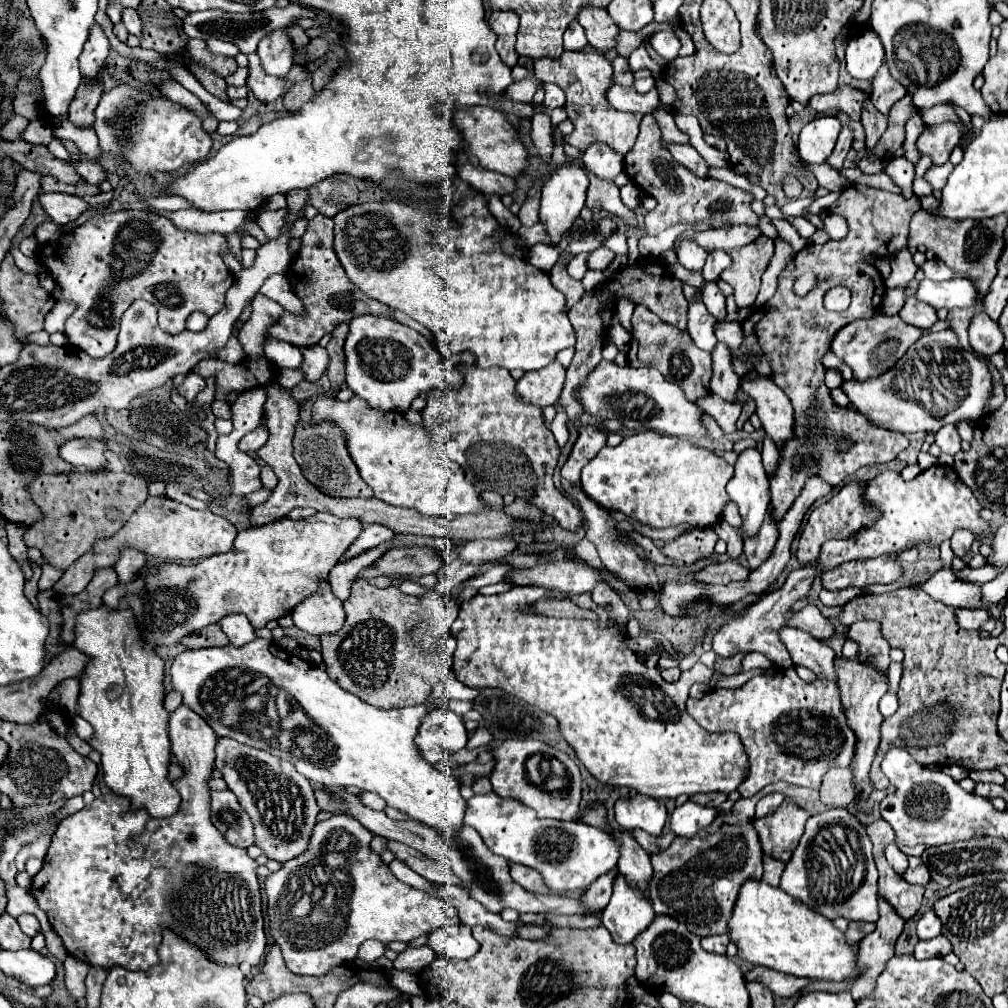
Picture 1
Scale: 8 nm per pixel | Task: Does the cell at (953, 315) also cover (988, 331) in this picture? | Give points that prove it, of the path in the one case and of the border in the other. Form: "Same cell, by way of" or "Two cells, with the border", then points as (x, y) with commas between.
Two cells, with the border (970, 350), (971, 346), (967, 335), (967, 325), (970, 325), (971, 317), (975, 313), (980, 313), (983, 311)

